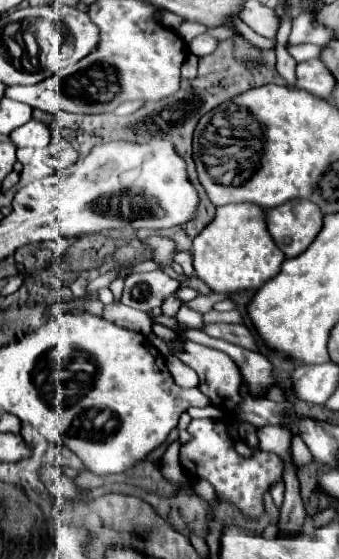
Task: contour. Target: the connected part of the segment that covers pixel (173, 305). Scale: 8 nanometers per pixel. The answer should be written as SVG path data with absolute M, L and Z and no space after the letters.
M171 295L171 297L167 297L165 299L165 303L161 305L161 309L163 309L163 315L165 317L175 317L177 315L177 311L179 311L179 307L181 307L181 299L177 299L175 295Z

